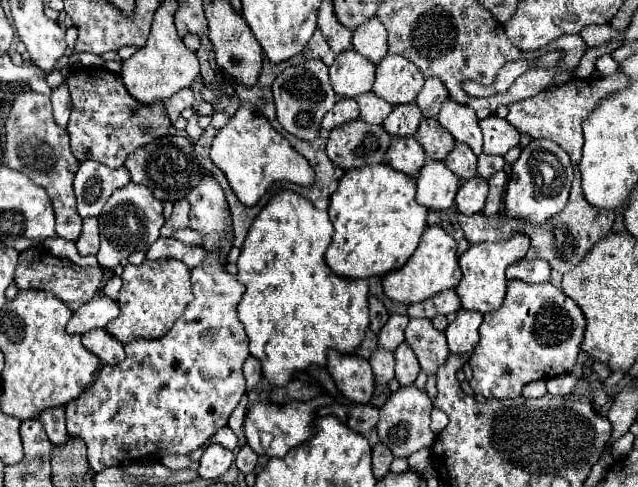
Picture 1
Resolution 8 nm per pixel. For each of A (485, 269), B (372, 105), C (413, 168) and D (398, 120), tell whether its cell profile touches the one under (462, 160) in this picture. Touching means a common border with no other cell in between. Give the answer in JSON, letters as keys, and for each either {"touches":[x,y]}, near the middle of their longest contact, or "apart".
{"A":"apart","B":"apart","C":"apart","D":"apart"}

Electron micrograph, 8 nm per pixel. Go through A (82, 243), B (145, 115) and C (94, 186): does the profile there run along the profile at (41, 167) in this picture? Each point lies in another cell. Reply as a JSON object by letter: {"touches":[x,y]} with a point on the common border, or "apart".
{"A":{"touches":[80,231]},"B":{"touches":[70,147]},"C":{"touches":[74,191]}}

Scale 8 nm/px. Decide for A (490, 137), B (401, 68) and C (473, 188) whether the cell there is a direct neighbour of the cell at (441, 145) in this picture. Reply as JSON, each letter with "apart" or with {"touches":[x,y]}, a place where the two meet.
{"A":"apart","B":"apart","C":"apart"}

